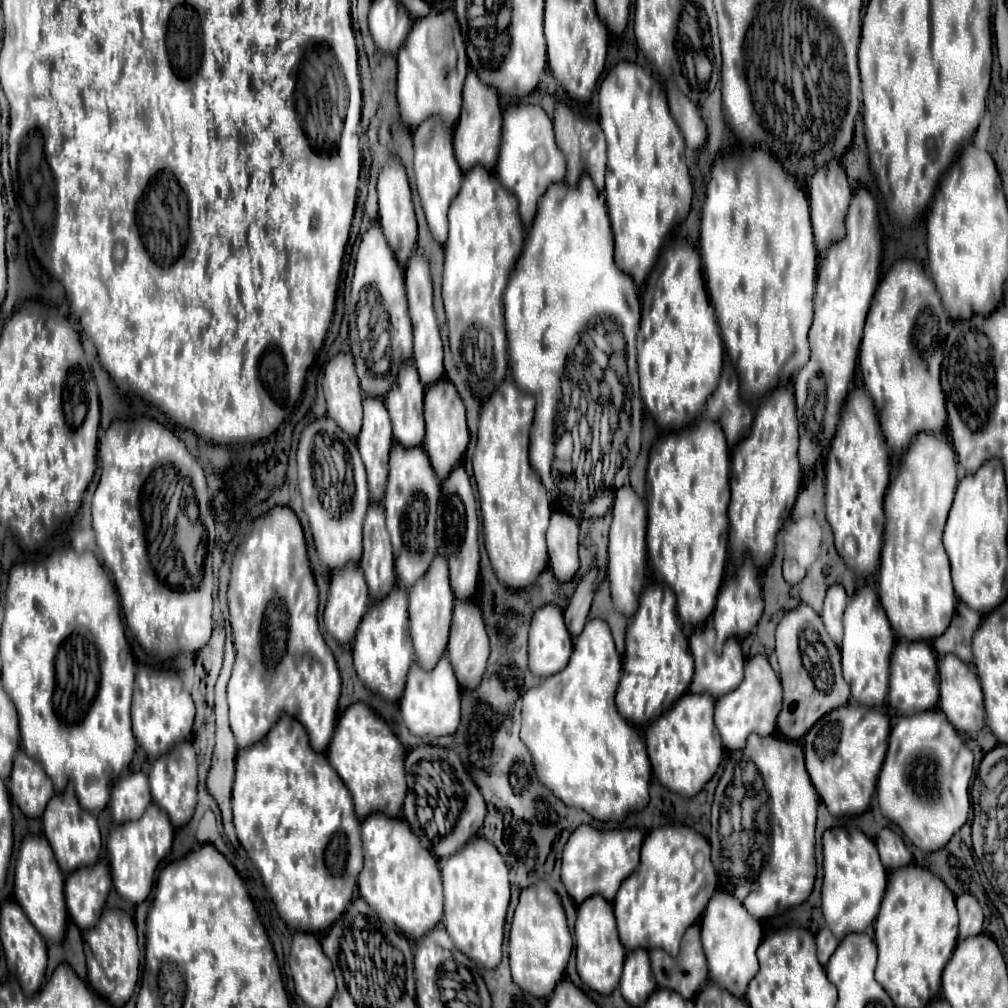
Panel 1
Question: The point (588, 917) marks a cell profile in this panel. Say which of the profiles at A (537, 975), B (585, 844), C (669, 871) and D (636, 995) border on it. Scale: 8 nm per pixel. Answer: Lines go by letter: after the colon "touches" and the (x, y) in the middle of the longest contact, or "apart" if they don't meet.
A: touches (573, 939)
B: touches (595, 895)
C: touches (617, 928)
D: touches (622, 968)

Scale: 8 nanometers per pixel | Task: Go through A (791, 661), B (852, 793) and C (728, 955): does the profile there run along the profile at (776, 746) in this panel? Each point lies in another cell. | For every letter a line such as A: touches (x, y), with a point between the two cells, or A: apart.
A: touches (787, 739)
B: touches (807, 773)
C: touches (751, 915)

